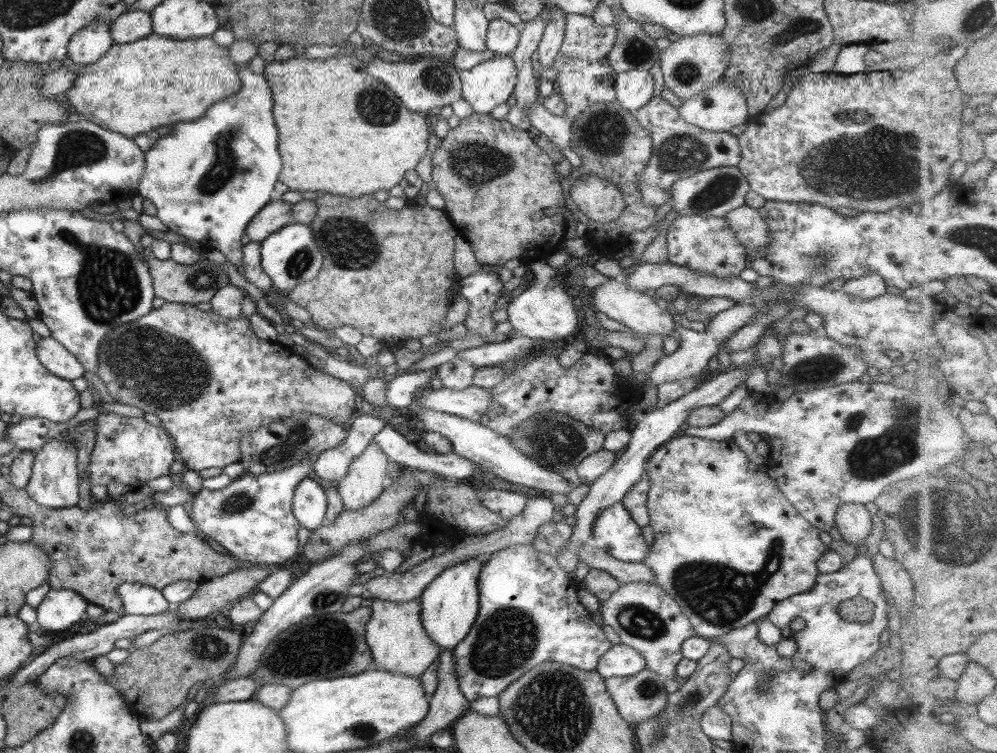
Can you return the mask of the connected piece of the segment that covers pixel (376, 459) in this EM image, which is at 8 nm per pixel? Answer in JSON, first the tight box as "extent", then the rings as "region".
{"extent":[337,442,393,510],"region":[[[371,442],[350,464],[348,476],[337,484],[343,510],[360,510],[368,506],[393,483],[393,479],[388,478],[388,464],[388,456]]]}

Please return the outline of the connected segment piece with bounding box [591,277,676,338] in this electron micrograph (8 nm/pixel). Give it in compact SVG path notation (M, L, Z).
M610 278L602 286L592 290L592 308L595 312L603 312L610 319L627 326L636 331L638 335L643 334L644 338L652 335L672 335L674 330L674 318L672 313L666 312L652 296L638 292L625 284L622 278Z

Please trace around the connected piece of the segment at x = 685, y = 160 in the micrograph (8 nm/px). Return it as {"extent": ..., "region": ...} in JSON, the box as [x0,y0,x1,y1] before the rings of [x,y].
{"extent":[634,97,741,208],"region":[[[652,97],[634,112],[638,123],[652,137],[653,153],[647,165],[637,176],[637,191],[644,204],[660,208],[670,201],[674,206],[673,184],[677,180],[694,176],[710,168],[737,166],[741,161],[740,140],[731,132],[710,132],[680,118],[678,111],[665,99]]]}

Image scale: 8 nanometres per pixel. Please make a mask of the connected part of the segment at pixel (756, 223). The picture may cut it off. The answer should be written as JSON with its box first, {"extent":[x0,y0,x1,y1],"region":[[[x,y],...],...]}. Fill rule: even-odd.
{"extent":[724,205,771,263],"region":[[[744,205],[731,210],[724,218],[728,220],[729,227],[735,232],[739,243],[745,246],[748,263],[771,241],[768,225],[755,208]]]}

